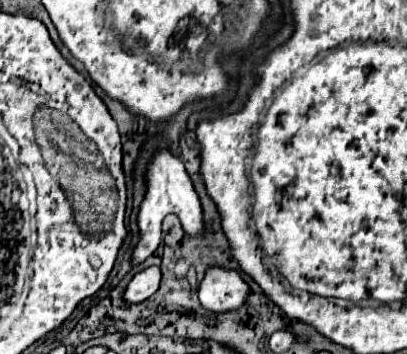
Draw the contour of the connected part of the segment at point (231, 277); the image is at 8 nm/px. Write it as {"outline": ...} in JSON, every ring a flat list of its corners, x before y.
{"outline":[[210,266,200,282,198,294,206,310,226,312,238,309,248,300,250,286,242,280,238,270]]}

